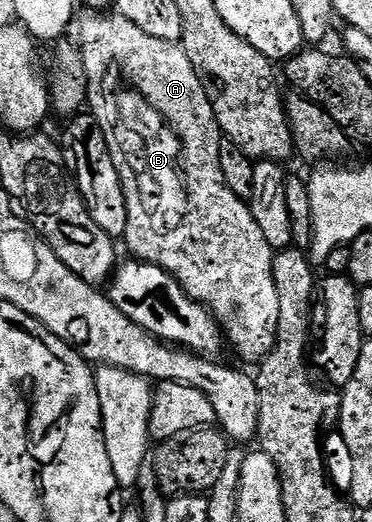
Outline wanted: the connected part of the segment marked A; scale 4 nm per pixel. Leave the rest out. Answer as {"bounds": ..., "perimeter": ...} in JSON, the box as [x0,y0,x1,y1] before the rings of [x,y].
{"bounds":[100,20,278,364],"perimeter":[[[130,20],[124,22],[112,22],[112,26],[100,26],[100,42],[104,42],[104,50],[116,42],[116,34],[120,30],[128,30],[132,34],[132,42],[136,42],[136,50],[144,46],[146,57],[120,58],[124,66],[128,66],[128,74],[132,74],[127,85],[143,90],[176,126],[180,126],[180,138],[184,138],[184,154],[188,154],[188,190],[192,190],[192,210],[188,210],[188,218],[184,218],[184,226],[156,226],[156,222],[148,222],[144,214],[132,214],[132,218],[126,218],[126,232],[122,235],[122,242],[128,245],[128,250],[133,259],[148,262],[152,266],[162,268],[188,293],[189,298],[200,303],[209,314],[216,320],[223,337],[245,358],[248,362],[259,364],[263,362],[276,343],[278,332],[278,288],[274,288],[274,276],[272,275],[272,259],[274,251],[270,244],[266,244],[266,236],[262,236],[262,228],[254,221],[252,207],[245,199],[238,197],[226,184],[220,167],[220,143],[222,135],[220,125],[214,116],[214,108],[208,99],[206,88],[194,72],[194,64],[190,64],[190,56],[186,56],[183,45],[166,40],[158,40],[154,36],[146,36],[142,28],[130,24]]]}

